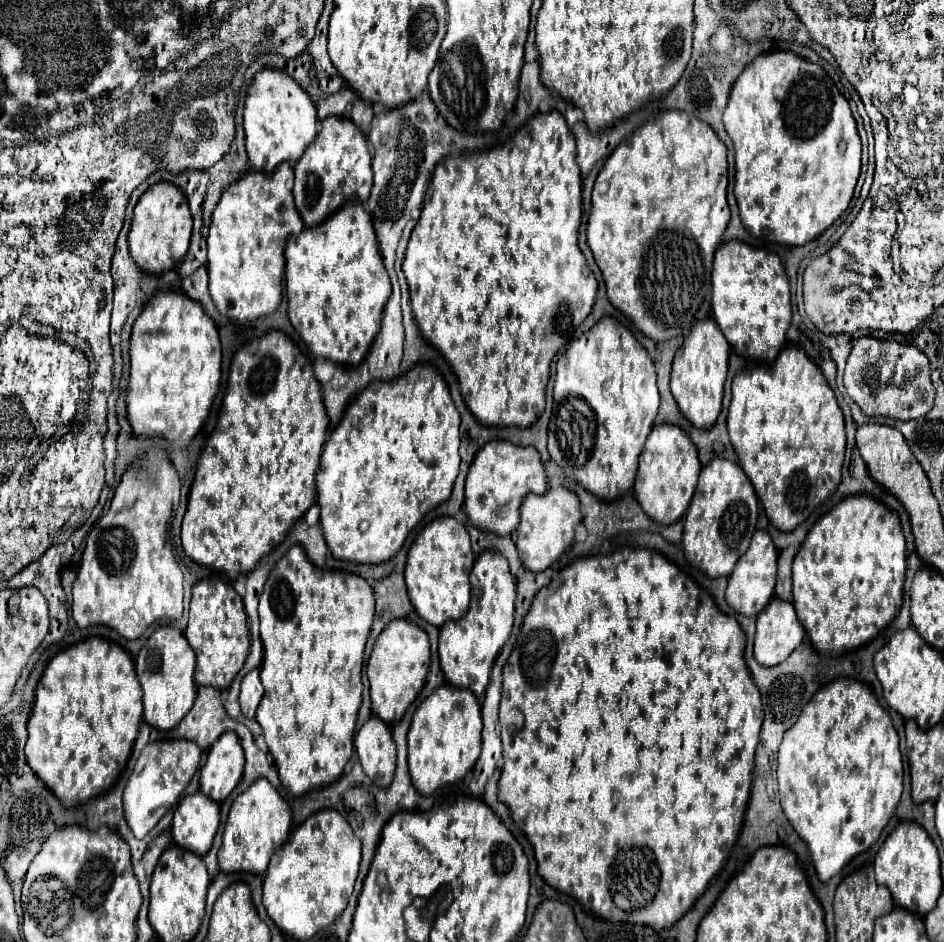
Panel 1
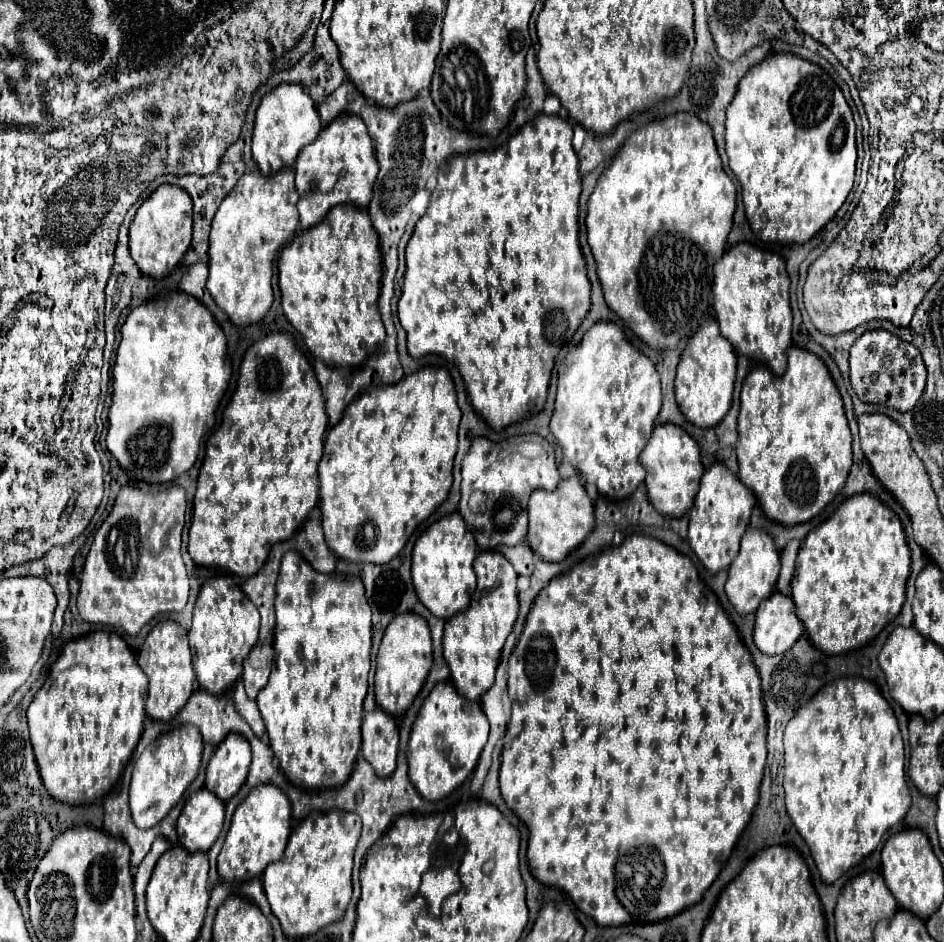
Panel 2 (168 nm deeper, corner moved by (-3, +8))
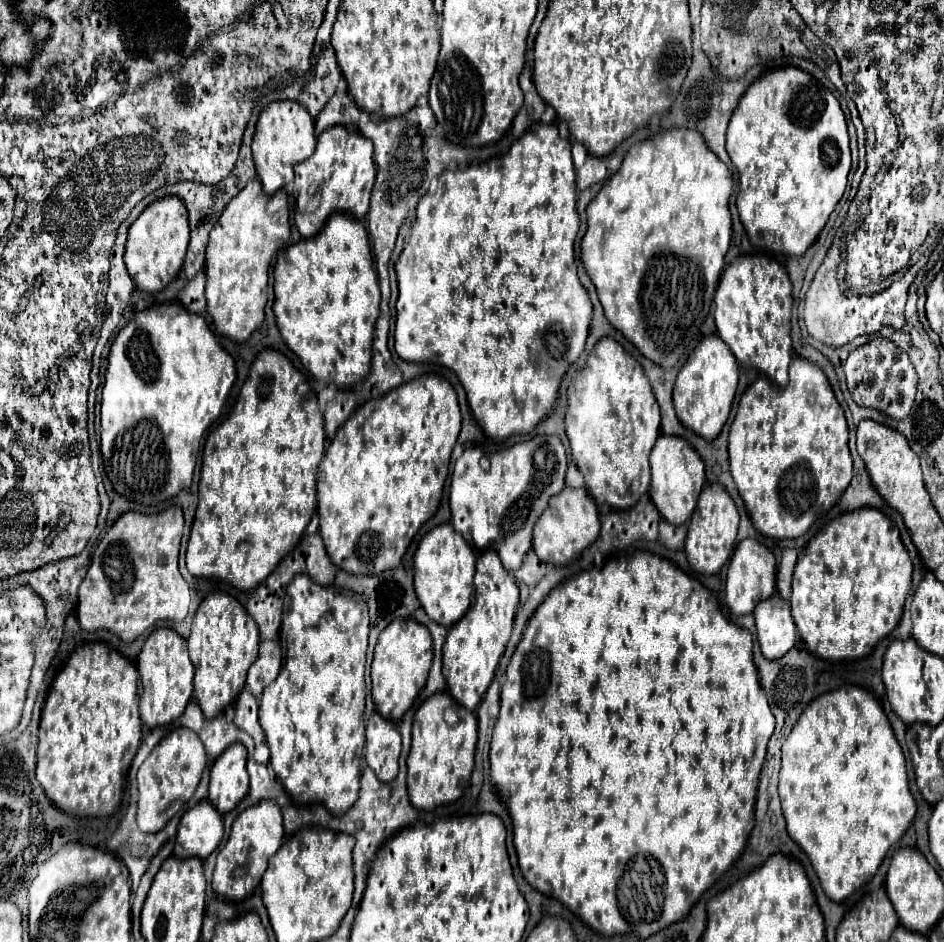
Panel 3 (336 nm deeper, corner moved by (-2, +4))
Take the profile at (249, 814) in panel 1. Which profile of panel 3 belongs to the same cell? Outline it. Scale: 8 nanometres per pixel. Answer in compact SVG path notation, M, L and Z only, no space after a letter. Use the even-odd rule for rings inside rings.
M263 800L243 810L233 822L227 844L217 854L217 866L213 872L215 894L233 902L247 898L259 886L261 876L269 866L269 858L281 848L283 834L283 816L273 800Z

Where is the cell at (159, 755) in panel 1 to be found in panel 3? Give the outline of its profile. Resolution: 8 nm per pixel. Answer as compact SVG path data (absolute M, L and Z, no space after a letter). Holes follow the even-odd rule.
M179 726L171 734L167 734L153 748L149 758L137 772L137 828L141 832L159 832L193 796L205 764L207 754L203 750L203 742L199 742L199 736L193 730Z

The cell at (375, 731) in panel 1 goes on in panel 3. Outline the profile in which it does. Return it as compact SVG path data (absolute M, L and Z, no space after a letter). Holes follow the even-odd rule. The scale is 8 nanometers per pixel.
M371 714L365 720L365 760L379 780L391 782L397 776L401 734L391 720Z

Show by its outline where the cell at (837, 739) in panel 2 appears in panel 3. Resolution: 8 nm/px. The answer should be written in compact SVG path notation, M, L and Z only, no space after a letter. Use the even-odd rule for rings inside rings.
M859 686L827 692L807 704L783 742L779 790L787 832L811 858L825 894L835 902L845 900L877 872L883 856L903 836L917 812L907 784L905 756L889 718L873 694Z

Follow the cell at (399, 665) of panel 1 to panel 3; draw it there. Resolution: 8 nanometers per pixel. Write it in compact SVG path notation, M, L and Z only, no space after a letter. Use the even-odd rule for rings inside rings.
M403 618L391 622L379 636L375 646L375 658L371 666L371 682L373 682L373 702L379 714L391 722L399 722L401 716L409 710L415 696L423 690L429 668L433 662L433 644L429 630L413 618Z

